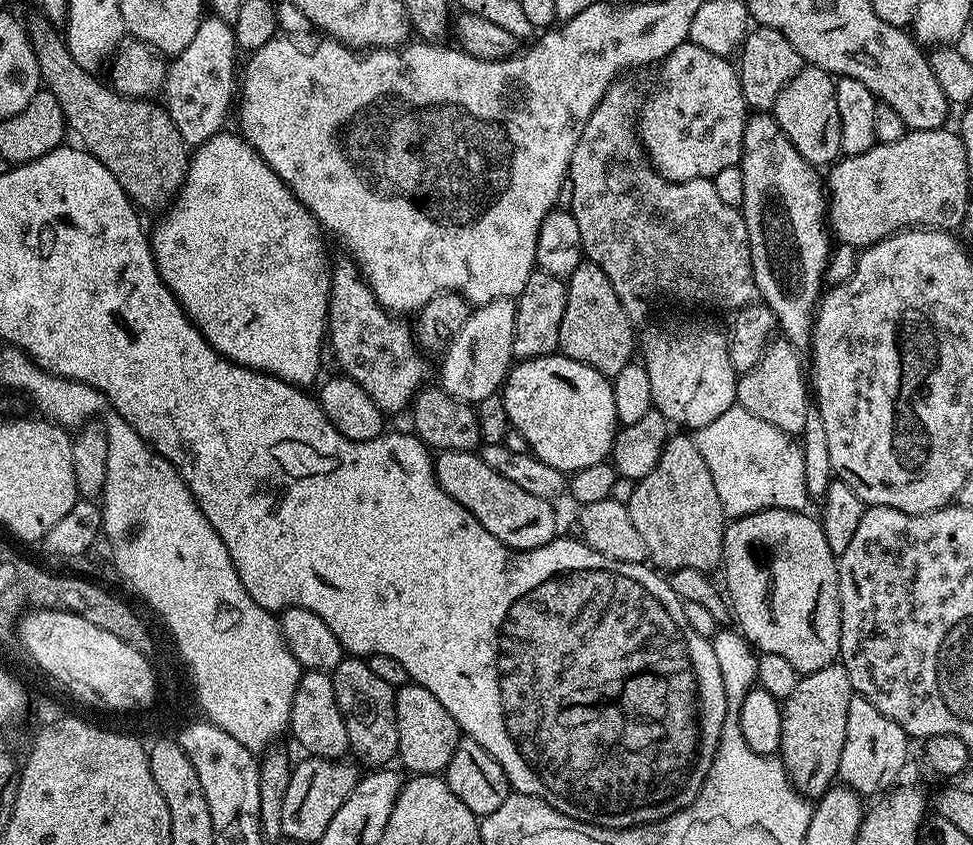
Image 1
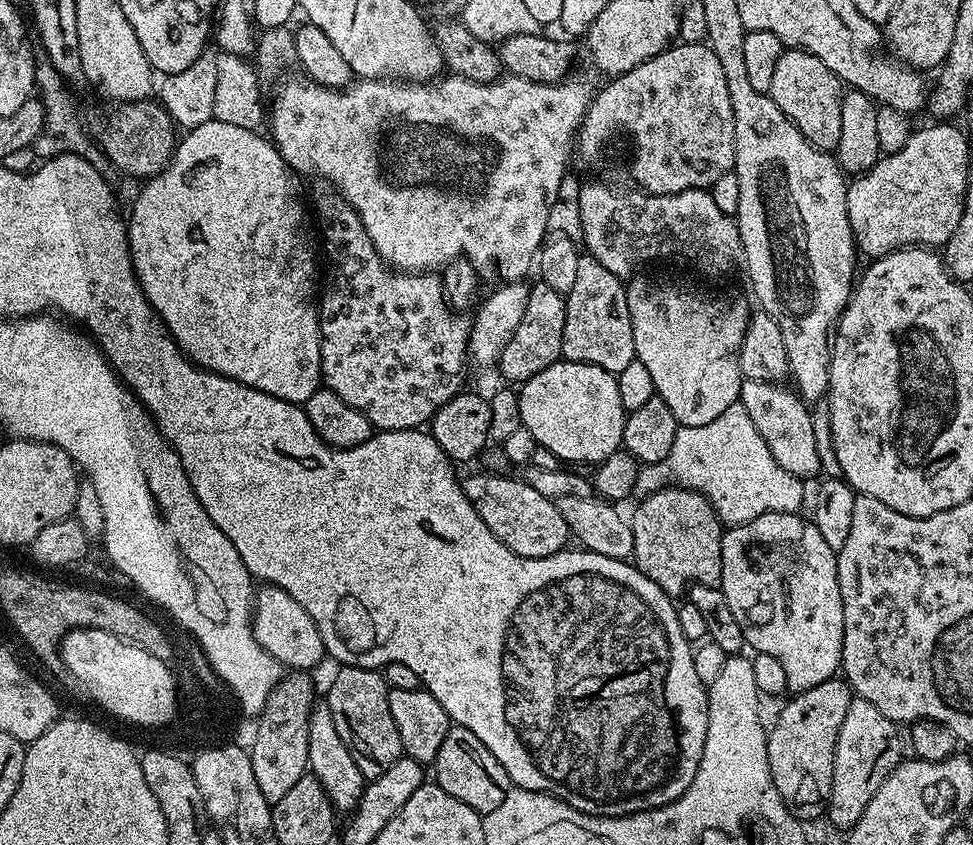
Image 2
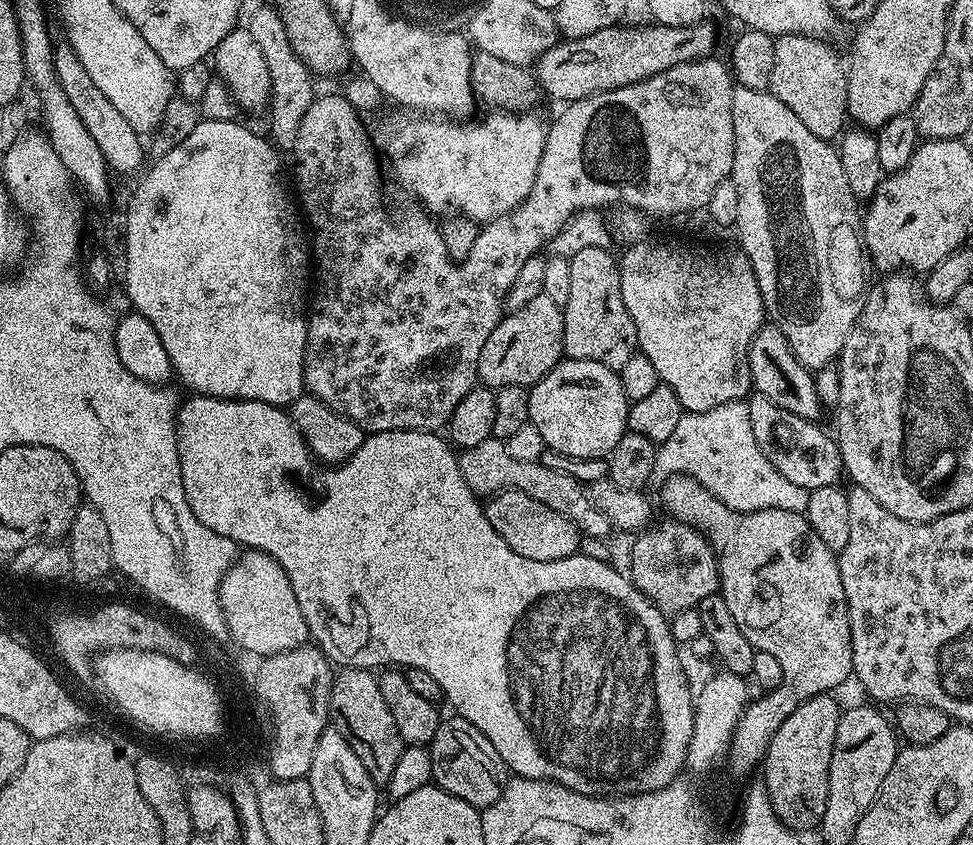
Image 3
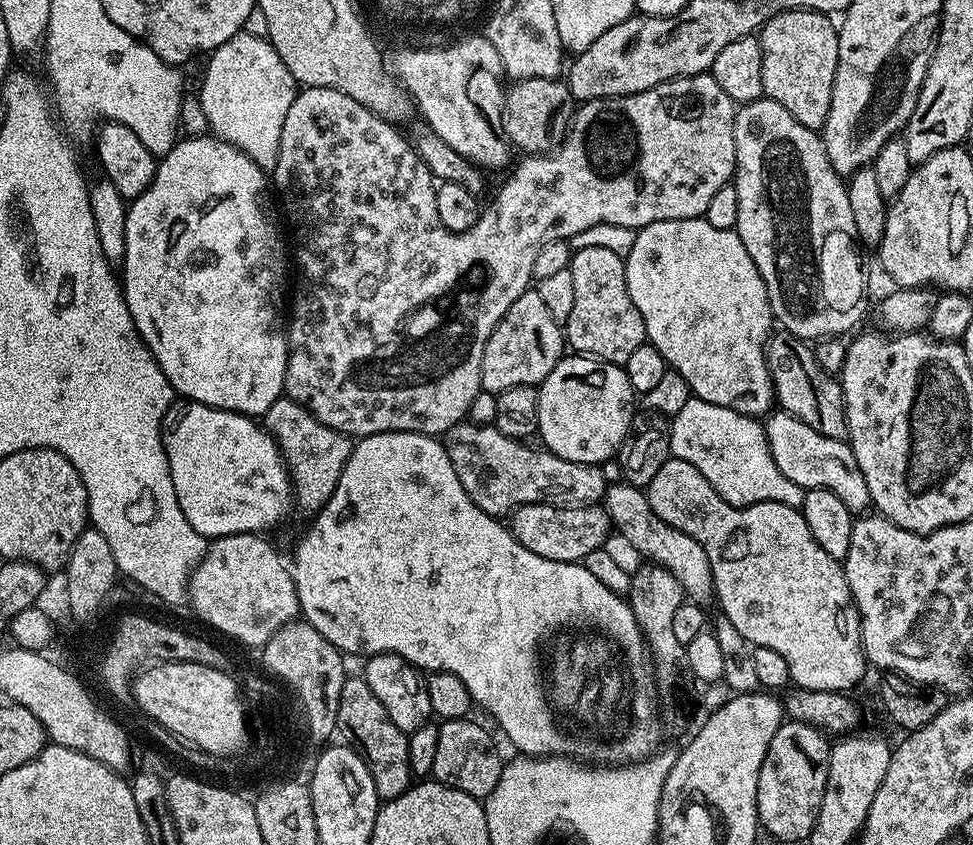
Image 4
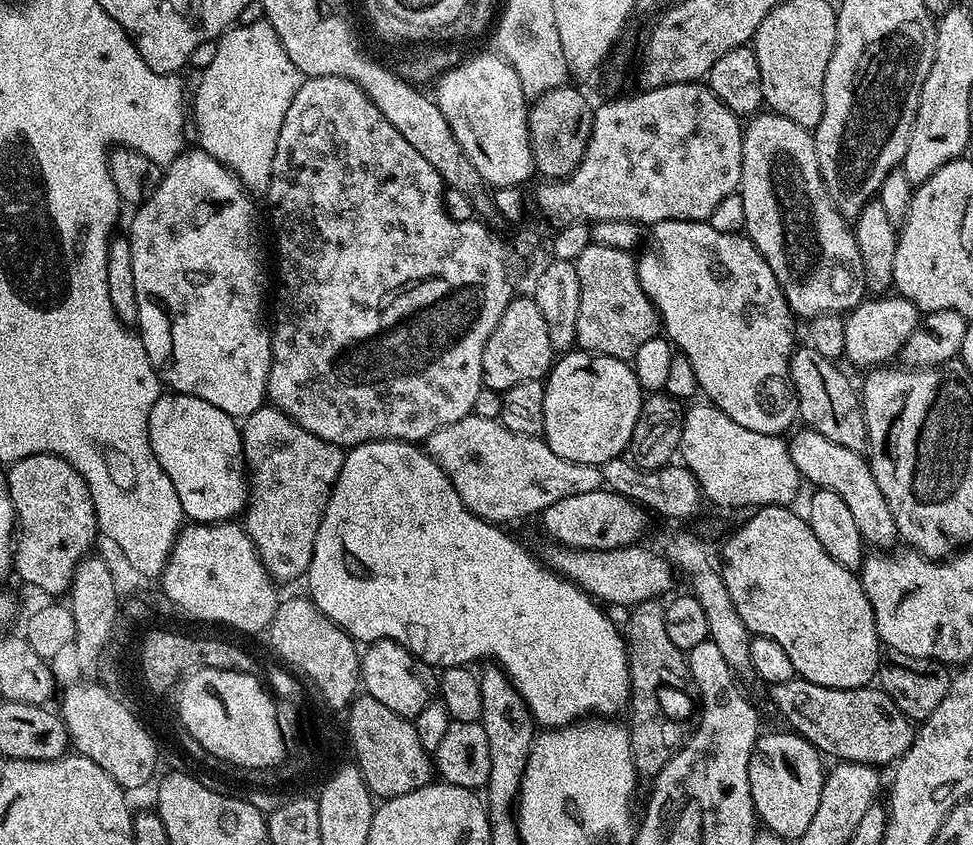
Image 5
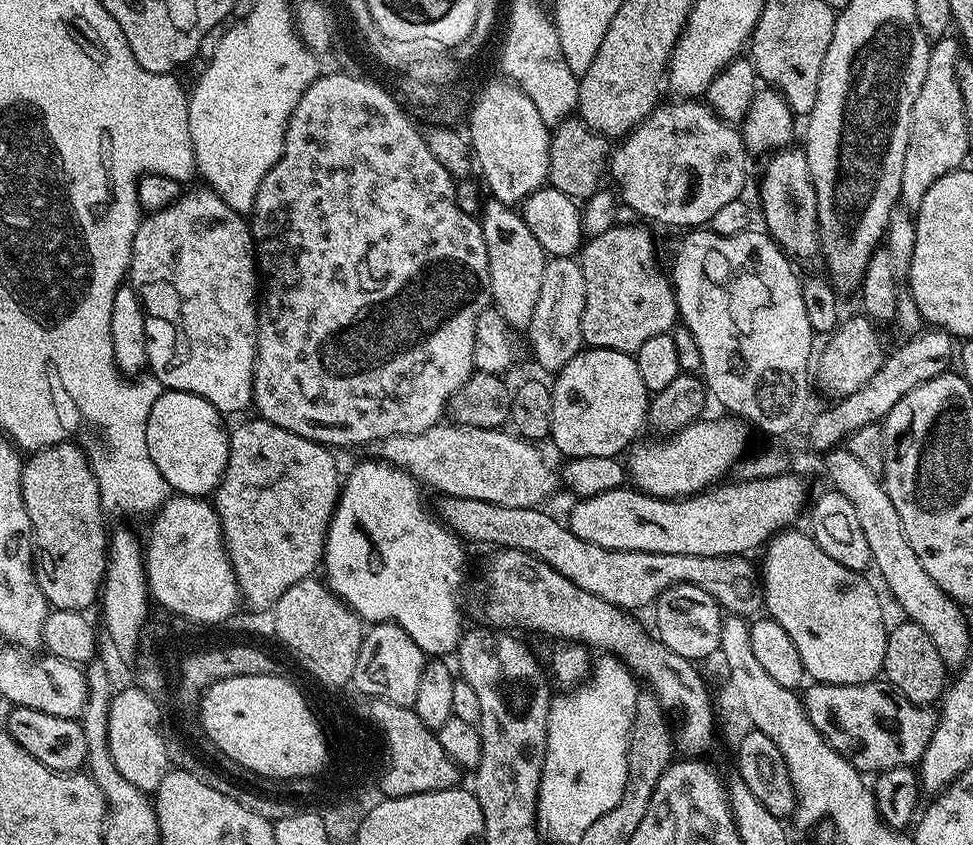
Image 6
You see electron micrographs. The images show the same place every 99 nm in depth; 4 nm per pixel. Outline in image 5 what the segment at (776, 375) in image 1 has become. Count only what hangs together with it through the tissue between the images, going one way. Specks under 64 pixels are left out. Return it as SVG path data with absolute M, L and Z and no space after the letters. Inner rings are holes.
M805 427L803 431L798 433L793 440L787 441L790 458L794 462L794 466L800 471L801 477L807 483L809 480L816 488L825 488L838 494L838 498L842 498L842 502L846 502L847 508L850 509L850 514L854 517L854 522L858 526L862 538L873 549L895 549L898 544L898 533L894 514L890 514L890 506L886 503L886 497L882 495L882 490L878 490L878 482L874 482L872 467L868 465L867 459L854 450L846 450L846 446L838 446L838 442L830 442L830 438L822 438L822 434L818 434L813 428Z

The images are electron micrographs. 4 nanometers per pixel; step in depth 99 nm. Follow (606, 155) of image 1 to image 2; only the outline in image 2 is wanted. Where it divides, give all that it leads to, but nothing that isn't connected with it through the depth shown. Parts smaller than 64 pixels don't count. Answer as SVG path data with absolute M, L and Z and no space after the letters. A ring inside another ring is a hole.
M588 184L580 192L583 247L610 274L632 278L651 260L685 260L708 276L724 276L738 264L742 256L740 231L733 217L718 210L711 191L691 188L678 194L653 196L651 192L628 188Z

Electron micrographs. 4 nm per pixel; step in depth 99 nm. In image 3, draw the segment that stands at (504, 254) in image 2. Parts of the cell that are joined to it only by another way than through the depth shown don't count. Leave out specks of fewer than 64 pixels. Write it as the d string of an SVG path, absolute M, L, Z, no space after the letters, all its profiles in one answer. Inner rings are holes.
M492 110L488 113L490 114L485 120L472 118L467 122L457 122L452 118L416 118L420 120L392 120L385 126L384 133L380 136L380 144L378 140L378 148L382 153L383 159L386 161L386 164L386 159L388 159L388 164L392 167L392 172L396 175L397 182L400 183L406 191L413 192L413 194L425 204L423 207L427 209L429 213L437 214L436 212L444 212L443 214L448 214L453 212L475 222L487 222L496 220L500 216L508 215L509 212L514 211L530 194L530 190L534 186L534 180L538 174L538 166L542 162L544 147L546 146L546 140L548 138L548 129L545 121L540 121L539 118L535 116L536 112L532 110L521 111L519 114L515 111L499 110Z

